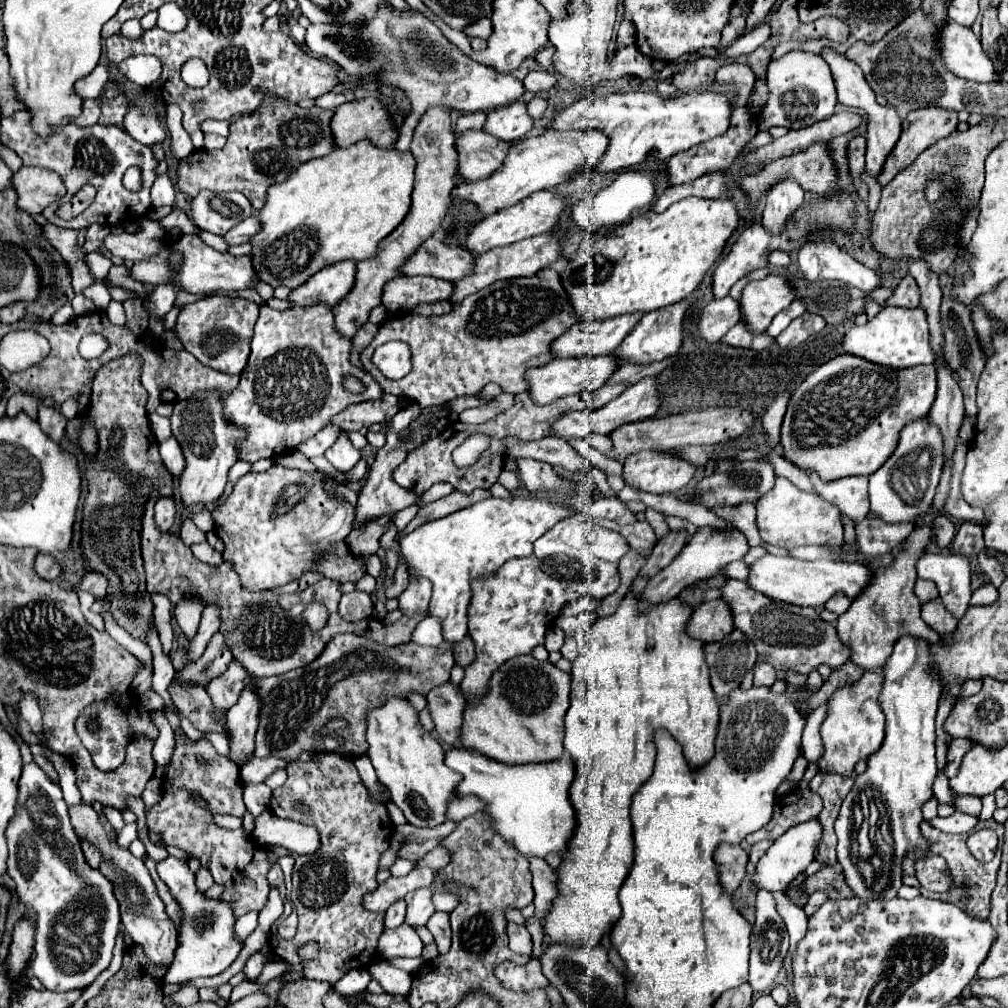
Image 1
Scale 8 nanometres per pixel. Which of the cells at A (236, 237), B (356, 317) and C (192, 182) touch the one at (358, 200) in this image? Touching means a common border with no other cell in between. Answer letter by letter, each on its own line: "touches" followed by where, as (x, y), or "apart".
A: touches (258, 225)
B: touches (405, 215)
C: touches (290, 174)

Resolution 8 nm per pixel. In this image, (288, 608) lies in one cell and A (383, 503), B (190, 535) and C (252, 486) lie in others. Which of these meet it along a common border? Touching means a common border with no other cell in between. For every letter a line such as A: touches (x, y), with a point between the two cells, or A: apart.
A: apart
B: touches (183, 542)
C: touches (240, 579)

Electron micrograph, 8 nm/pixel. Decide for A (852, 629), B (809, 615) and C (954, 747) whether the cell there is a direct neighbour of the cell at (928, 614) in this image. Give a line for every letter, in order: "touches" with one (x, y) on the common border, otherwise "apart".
A: touches (926, 624)
B: apart
C: apart

